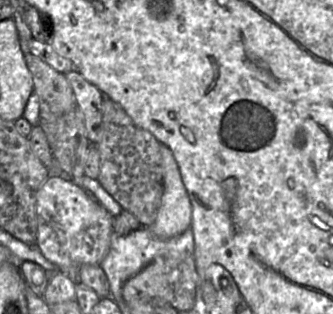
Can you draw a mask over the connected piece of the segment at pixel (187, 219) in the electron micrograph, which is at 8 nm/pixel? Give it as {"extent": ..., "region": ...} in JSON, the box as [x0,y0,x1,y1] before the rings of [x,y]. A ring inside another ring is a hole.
{"extent":[148,143,192,239],"region":[[[160,143],[163,166],[163,194],[155,221],[148,226],[159,239],[180,235],[191,227],[192,206],[173,153]]]}

